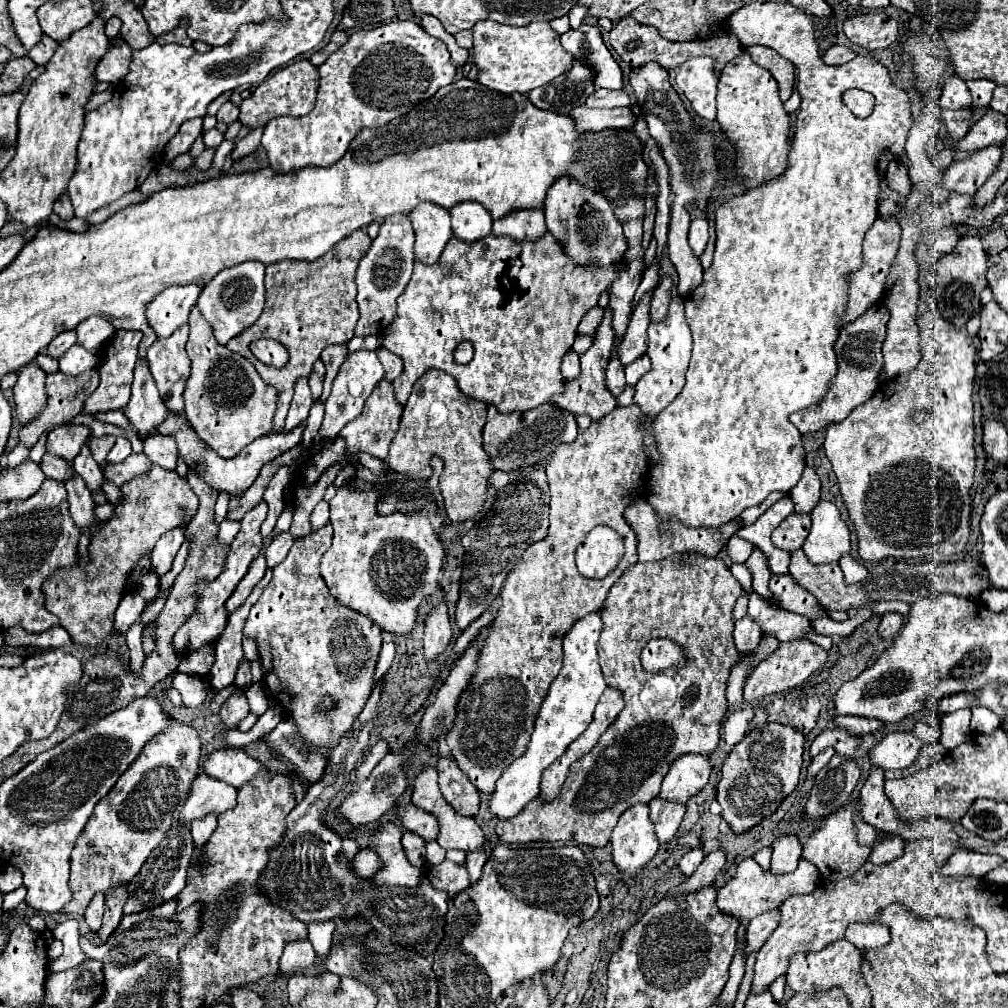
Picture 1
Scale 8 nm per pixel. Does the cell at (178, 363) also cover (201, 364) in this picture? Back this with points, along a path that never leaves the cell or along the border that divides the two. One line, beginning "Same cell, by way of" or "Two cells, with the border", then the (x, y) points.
Two cells, with the border (184, 416), (185, 403), (183, 394), (185, 393), (186, 385), (191, 375), (191, 359), (189, 358), (186, 349), (186, 343), (189, 339), (188, 324)

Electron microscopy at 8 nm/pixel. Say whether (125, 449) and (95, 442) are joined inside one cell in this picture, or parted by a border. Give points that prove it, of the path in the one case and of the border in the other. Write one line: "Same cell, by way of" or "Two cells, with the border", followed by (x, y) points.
Two cells, with the border (106, 465), (106, 455), (110, 453), (112, 447), (114, 447), (114, 445), (116, 444), (117, 438)

